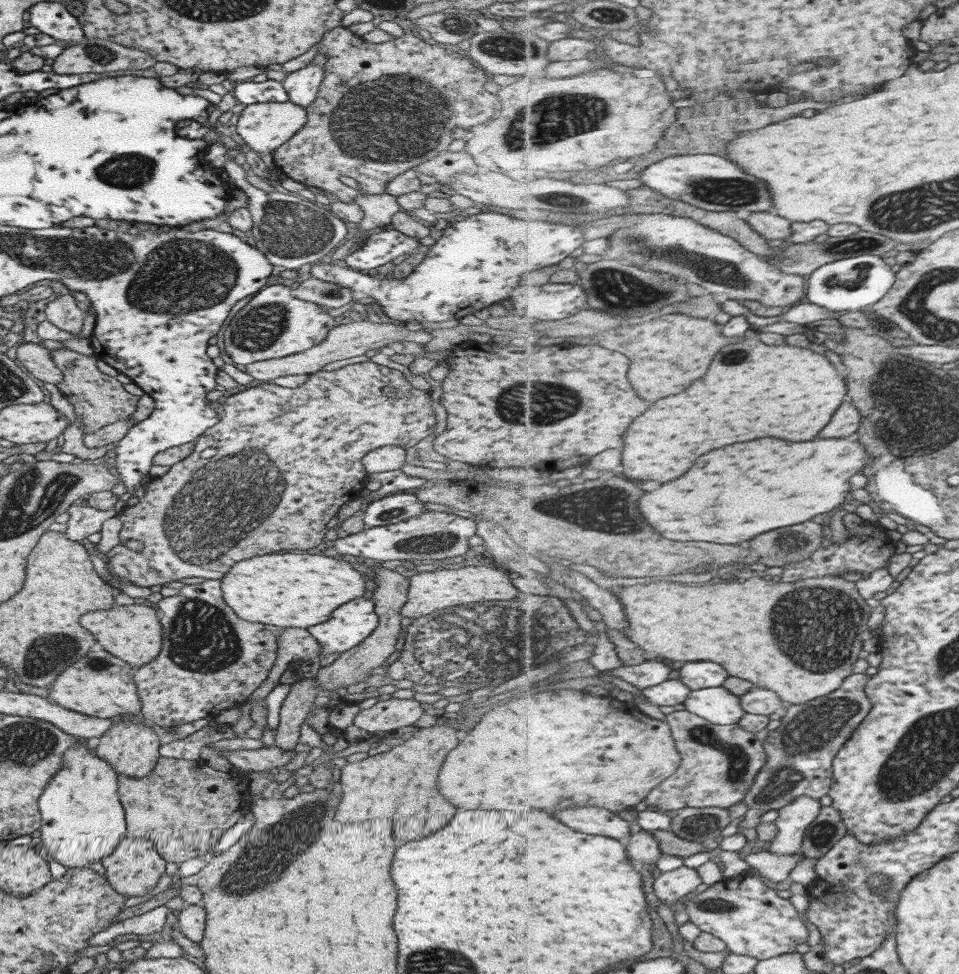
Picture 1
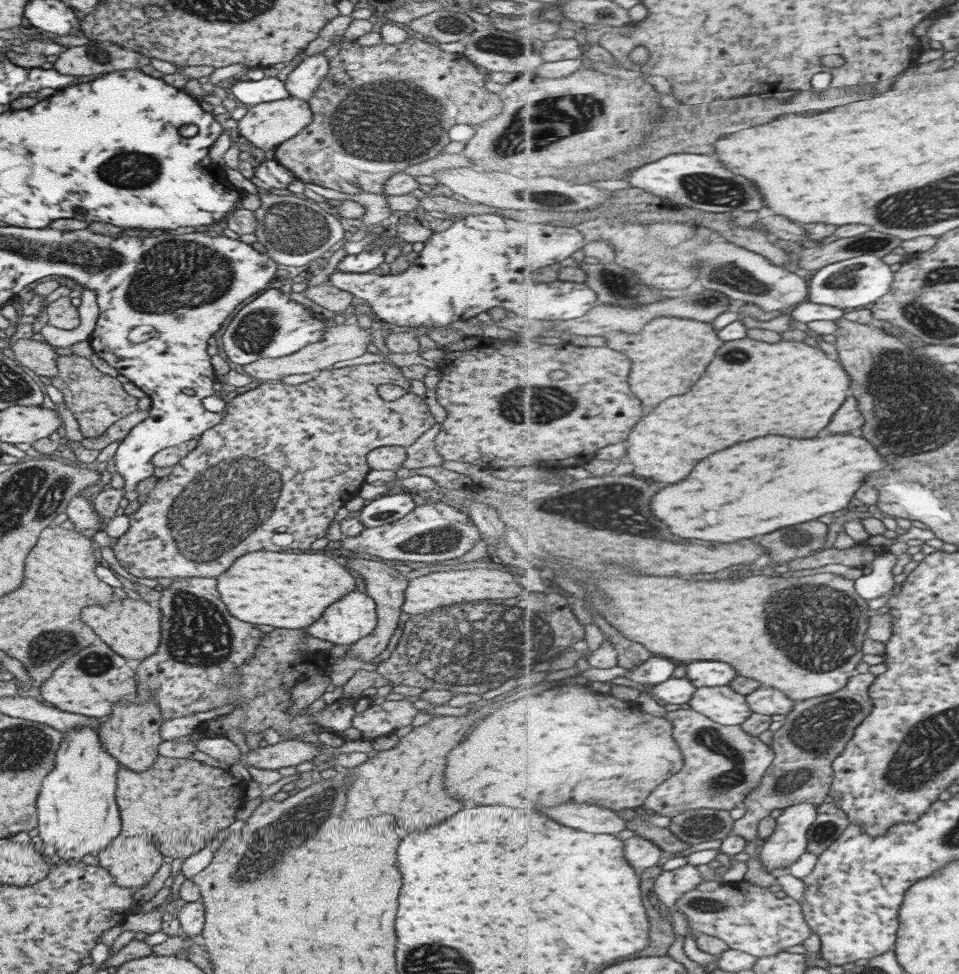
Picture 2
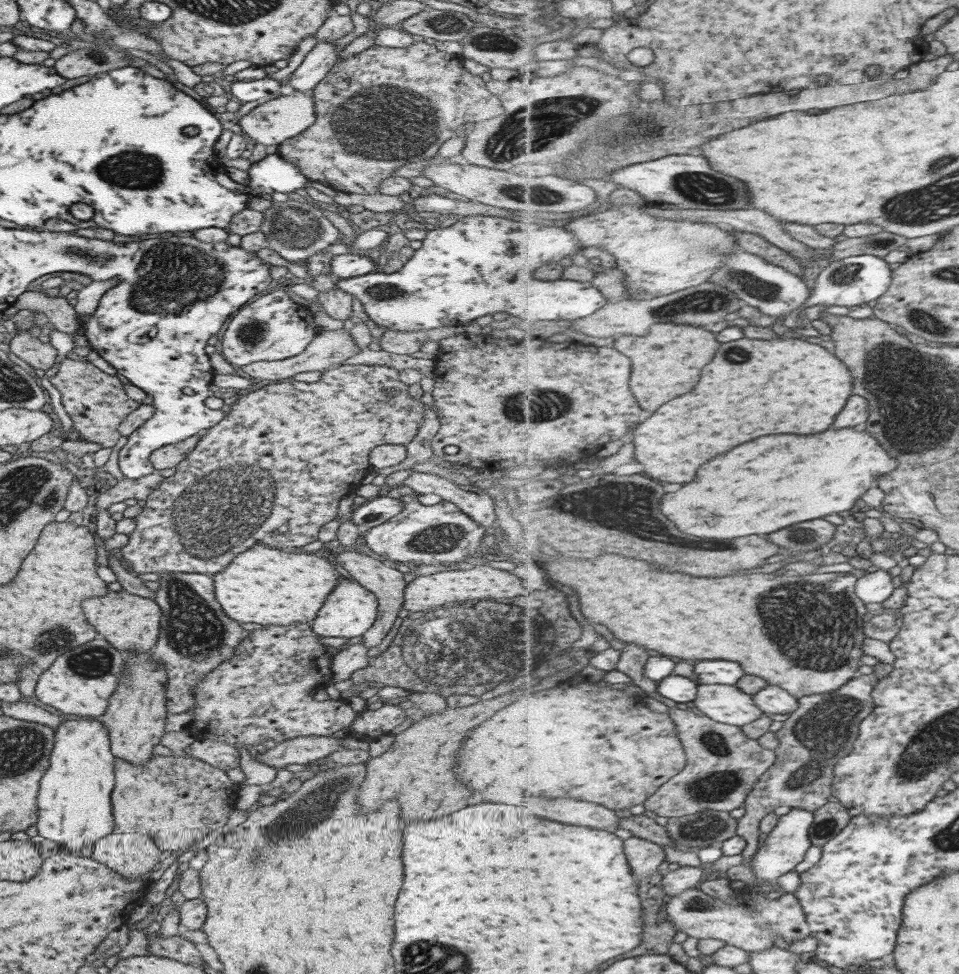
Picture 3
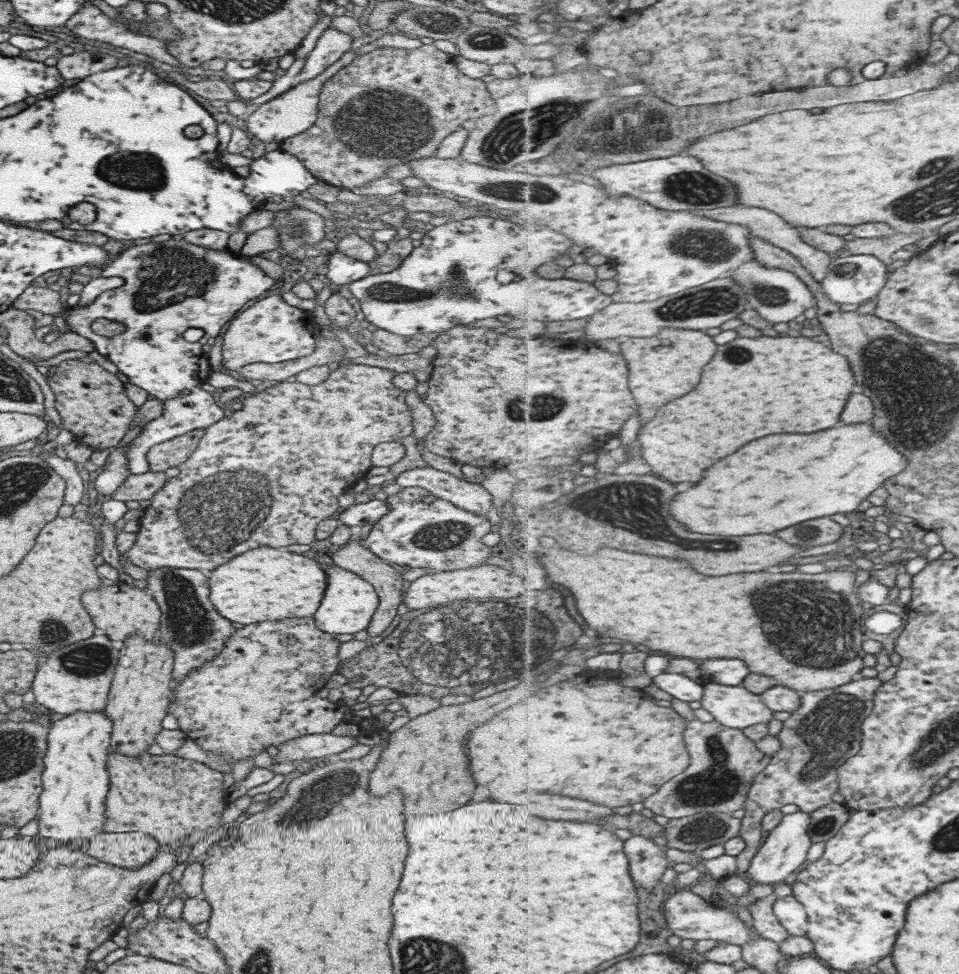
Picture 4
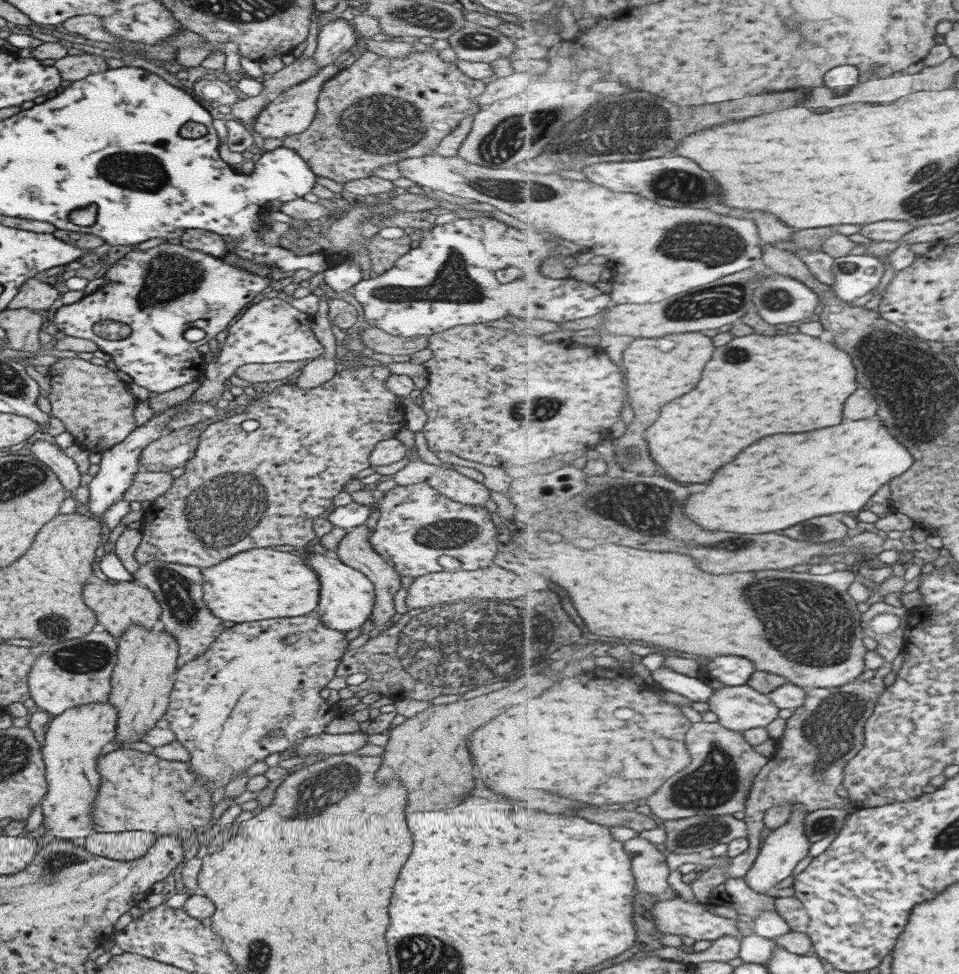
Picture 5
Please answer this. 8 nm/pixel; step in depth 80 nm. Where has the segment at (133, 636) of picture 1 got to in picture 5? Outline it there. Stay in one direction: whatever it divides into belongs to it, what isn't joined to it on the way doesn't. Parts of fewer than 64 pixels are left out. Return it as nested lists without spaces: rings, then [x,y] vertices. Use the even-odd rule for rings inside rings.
[[[91,580],[82,588],[82,601],[95,613],[96,621],[115,639],[133,623],[148,629],[159,625],[161,607],[155,600],[155,595],[147,587],[137,585],[135,580],[129,582]]]

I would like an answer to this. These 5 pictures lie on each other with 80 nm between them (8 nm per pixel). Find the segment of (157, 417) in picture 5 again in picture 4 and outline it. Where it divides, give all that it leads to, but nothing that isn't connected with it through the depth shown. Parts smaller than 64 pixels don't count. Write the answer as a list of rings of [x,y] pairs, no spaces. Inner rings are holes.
[[[110,448],[103,471],[92,481],[99,496],[109,500],[111,495],[123,484],[125,477],[130,474],[127,468],[127,448]]]

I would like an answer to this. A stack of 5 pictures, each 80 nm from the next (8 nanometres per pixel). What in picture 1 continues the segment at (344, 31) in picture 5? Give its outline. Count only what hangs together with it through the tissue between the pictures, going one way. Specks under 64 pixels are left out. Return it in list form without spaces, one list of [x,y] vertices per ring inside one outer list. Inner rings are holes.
[[[309,62],[303,68],[287,73],[280,83],[288,94],[289,101],[309,110],[309,105],[315,100],[323,77],[323,67]]]

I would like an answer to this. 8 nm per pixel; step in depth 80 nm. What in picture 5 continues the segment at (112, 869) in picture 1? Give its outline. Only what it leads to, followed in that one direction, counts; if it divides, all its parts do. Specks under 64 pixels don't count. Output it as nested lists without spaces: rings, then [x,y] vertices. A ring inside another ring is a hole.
[[[147,831],[92,832],[81,843],[88,853],[116,861],[130,861],[143,856],[156,837],[155,833]]]

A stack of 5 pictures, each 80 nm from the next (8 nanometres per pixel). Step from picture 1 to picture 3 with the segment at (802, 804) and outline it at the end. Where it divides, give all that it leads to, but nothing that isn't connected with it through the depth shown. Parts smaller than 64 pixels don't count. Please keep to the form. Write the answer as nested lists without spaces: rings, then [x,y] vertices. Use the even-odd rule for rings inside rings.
[[[793,807],[781,816],[777,826],[767,835],[764,846],[756,852],[752,859],[751,866],[754,874],[769,883],[775,883],[781,876],[793,872],[805,860],[805,854],[811,848],[810,828],[814,822],[815,813],[800,807]]]

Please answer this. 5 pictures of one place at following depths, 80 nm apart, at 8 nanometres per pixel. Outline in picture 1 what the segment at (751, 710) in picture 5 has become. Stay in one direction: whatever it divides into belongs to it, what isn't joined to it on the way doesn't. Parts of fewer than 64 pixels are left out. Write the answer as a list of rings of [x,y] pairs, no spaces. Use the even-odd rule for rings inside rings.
[[[727,687],[702,688],[692,690],[683,708],[716,725],[731,725],[745,717],[742,698],[733,694]]]

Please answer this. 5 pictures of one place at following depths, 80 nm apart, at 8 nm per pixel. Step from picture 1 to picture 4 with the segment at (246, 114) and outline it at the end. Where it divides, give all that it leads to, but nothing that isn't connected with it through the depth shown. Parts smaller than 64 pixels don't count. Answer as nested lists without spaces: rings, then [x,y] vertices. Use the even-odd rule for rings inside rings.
[[[349,49],[342,54],[333,64],[330,64],[319,74],[306,80],[305,82],[294,83],[285,92],[277,95],[269,101],[254,107],[246,116],[247,133],[252,139],[260,140],[263,143],[279,143],[283,139],[301,134],[314,124],[316,119],[316,108],[318,105],[318,95],[322,84],[331,78],[339,69],[348,65],[355,55],[355,50]]]

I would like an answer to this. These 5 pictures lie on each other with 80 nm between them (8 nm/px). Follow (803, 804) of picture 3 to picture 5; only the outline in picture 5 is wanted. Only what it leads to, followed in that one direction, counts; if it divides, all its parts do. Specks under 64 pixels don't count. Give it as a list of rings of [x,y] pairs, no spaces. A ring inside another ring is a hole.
[[[903,619],[895,632],[881,634],[871,631],[872,635],[875,634],[873,637],[879,639],[879,646],[875,650],[885,658],[885,664],[876,671],[877,676],[873,676],[871,681],[854,681],[843,687],[808,690],[805,705],[795,710],[793,716],[787,720],[777,754],[761,769],[755,779],[751,798],[747,799],[744,819],[750,830],[749,848],[743,854],[730,858],[728,867],[724,869],[715,865],[704,869],[700,877],[691,884],[701,903],[707,903],[712,890],[720,884],[725,884],[730,878],[744,878],[751,870],[762,849],[761,832],[766,827],[766,812],[770,808],[789,805],[791,802],[801,803],[808,813],[837,804],[845,808],[845,800],[839,797],[839,790],[844,789],[846,765],[862,752],[866,744],[866,722],[874,714],[878,700],[886,691],[883,678],[891,671],[892,660],[903,648],[904,632],[909,624],[909,620],[905,620],[904,624]]]

